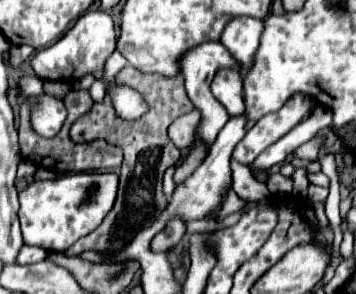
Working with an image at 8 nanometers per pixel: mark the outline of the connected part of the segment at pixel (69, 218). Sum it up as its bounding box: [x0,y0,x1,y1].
[20,173,118,253]

